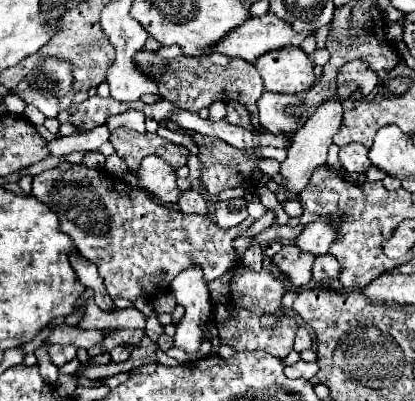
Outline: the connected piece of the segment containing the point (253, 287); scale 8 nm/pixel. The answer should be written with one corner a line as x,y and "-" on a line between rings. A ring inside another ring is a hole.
267,211
261,219
253,221
237,239
235,239
235,250
237,253
237,267
233,267
229,273
225,273
225,277
219,277
217,281
209,283
211,289
211,303
213,303
213,319
215,319
215,327
219,329
219,339
233,347
235,351
253,351
253,349
263,349
267,353
271,353
273,357
287,357
293,349
293,341
295,341
295,331
297,331
297,321
295,317
289,317
283,313
283,305
281,305
281,297
285,293
281,279
273,277
269,271
249,271
245,267
241,267
240,258
243,251
247,249
251,237
255,237
257,233
261,233
263,229
273,225
273,213
-
261,313
275,313
279,319
279,327
265,331
259,327
259,317

